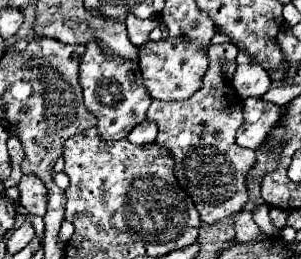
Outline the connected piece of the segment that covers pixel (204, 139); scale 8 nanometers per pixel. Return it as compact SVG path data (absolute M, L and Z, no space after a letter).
M232 43L209 46L205 50L209 66L201 84L201 90L185 102L161 102L153 100L147 118L159 126L157 144L165 146L175 160L173 172L181 188L191 196L203 224L213 224L227 218L247 204L245 174L255 162L255 154L249 148L241 148L235 142L235 132L243 124L242 103L230 102L233 87L226 82L225 61L236 61L238 48Z

